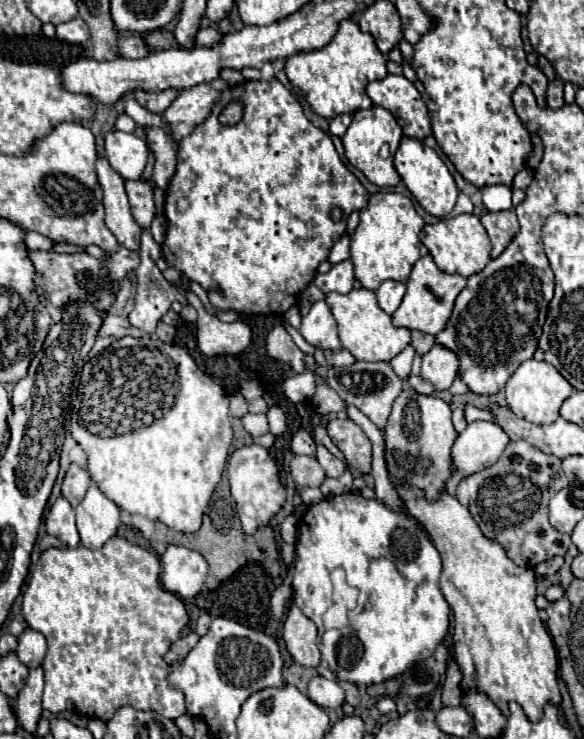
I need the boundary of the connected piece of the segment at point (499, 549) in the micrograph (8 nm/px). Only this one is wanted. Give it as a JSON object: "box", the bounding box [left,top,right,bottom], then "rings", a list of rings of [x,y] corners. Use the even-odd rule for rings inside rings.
{"box":[397,486,561,722],"rings":[[[397,486],[397,494],[405,504],[405,510],[419,520],[425,530],[429,532],[435,548],[441,554],[443,560],[443,572],[441,572],[441,592],[445,600],[449,602],[453,616],[455,616],[455,632],[453,632],[453,644],[457,662],[463,672],[463,688],[477,688],[485,690],[489,698],[501,708],[503,714],[509,714],[507,704],[515,700],[525,710],[527,718],[531,722],[537,722],[543,718],[543,706],[545,702],[559,704],[561,694],[557,686],[557,650],[553,646],[553,640],[549,638],[545,624],[537,616],[535,608],[535,572],[533,568],[519,568],[515,566],[507,554],[505,548],[493,540],[487,538],[477,522],[473,520],[467,506],[463,506],[455,496],[447,494],[445,490],[439,494],[435,502],[427,502],[425,492],[417,486]]]}

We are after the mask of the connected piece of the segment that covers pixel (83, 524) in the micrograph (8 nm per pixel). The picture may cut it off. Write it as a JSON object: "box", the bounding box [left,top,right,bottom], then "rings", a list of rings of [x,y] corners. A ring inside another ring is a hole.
{"box":[75,486,121,550],"rings":[[[95,486],[87,490],[75,512],[81,544],[89,550],[99,550],[111,536],[117,534],[117,528],[121,524],[121,512],[117,504],[111,502]]]}

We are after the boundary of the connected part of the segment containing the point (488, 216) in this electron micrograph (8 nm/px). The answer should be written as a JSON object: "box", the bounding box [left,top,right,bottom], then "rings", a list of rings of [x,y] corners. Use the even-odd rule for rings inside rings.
{"box":[481,210,519,258],"rings":[[[503,210],[503,212],[485,212],[481,216],[481,224],[485,226],[489,240],[491,240],[491,258],[497,258],[513,240],[513,236],[519,230],[519,222],[513,210]]]}

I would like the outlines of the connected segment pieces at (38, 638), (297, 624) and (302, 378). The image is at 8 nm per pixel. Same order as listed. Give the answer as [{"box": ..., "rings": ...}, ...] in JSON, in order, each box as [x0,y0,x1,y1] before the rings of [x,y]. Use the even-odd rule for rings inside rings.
[{"box":[17,628,47,668],"rings":[[[25,628],[23,634],[17,638],[19,646],[17,646],[17,656],[21,658],[21,662],[27,666],[27,668],[33,668],[33,666],[41,666],[43,662],[43,656],[45,656],[45,650],[47,650],[47,642],[45,642],[45,636],[37,630],[31,630],[31,628]]]},{"box":[283,604,321,668],"rings":[[[293,604],[287,620],[283,624],[283,640],[285,646],[289,650],[289,654],[293,656],[293,660],[305,668],[317,668],[321,654],[317,648],[317,638],[319,632],[315,636],[315,624],[301,614],[301,610]]]},{"box":[283,372,315,402],"rings":[[[305,372],[305,374],[297,374],[291,380],[285,380],[283,384],[285,396],[291,402],[303,402],[309,400],[315,394],[315,386],[313,386],[313,372]]]}]

